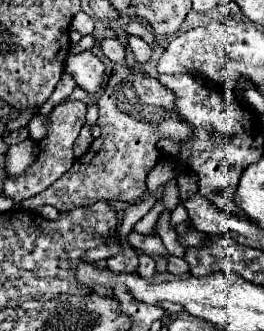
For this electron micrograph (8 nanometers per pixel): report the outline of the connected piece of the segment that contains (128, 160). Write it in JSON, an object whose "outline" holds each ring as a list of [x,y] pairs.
{"outline":[[[104,38],[100,42],[100,50],[114,64],[114,74],[98,100],[98,126],[102,136],[94,140],[88,152],[78,158],[72,168],[50,188],[38,196],[32,196],[30,200],[24,200],[22,206],[28,210],[50,204],[60,212],[68,212],[78,206],[90,206],[98,200],[142,200],[146,198],[148,170],[152,170],[158,160],[156,142],[160,138],[182,142],[192,134],[190,126],[182,122],[174,110],[174,92],[152,76],[128,70],[124,62],[124,46],[116,38]]]}

